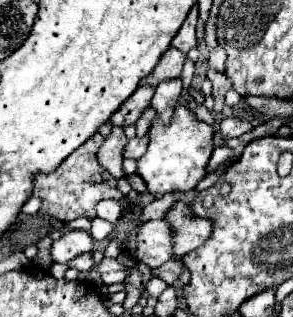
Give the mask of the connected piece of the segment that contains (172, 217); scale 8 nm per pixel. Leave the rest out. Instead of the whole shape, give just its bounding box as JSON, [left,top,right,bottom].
[166,200,212,258]

